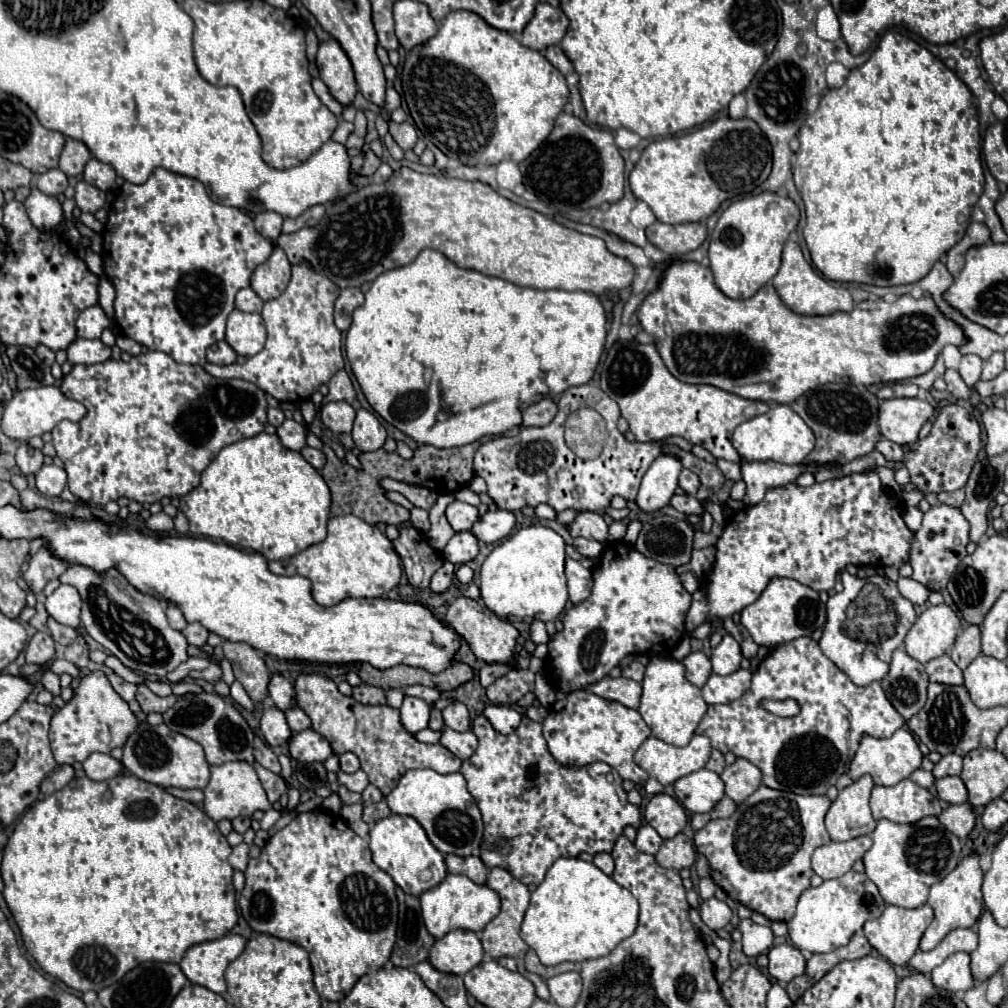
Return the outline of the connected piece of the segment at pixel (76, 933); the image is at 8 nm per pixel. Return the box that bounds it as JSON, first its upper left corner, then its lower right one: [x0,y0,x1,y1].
[1,775,239,993]

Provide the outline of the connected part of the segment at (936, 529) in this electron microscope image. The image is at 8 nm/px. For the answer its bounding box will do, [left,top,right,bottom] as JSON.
[909,505,969,591]

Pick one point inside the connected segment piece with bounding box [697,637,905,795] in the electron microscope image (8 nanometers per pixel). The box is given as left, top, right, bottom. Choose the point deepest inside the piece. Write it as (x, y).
(806, 754)

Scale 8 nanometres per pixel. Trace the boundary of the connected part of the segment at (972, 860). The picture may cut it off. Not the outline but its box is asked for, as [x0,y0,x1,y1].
[919,851,983,951]

